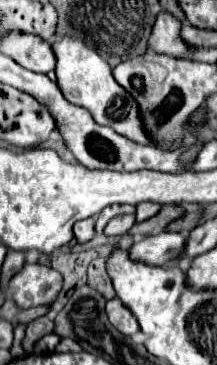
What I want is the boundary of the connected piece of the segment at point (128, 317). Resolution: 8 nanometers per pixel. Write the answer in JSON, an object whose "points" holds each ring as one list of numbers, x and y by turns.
{"points":[[112,298,112,300,106,302,106,314,108,314,108,320,112,322,112,326,116,330,120,330,122,334,130,336,138,330,136,318,132,316,132,312,118,298]]}

